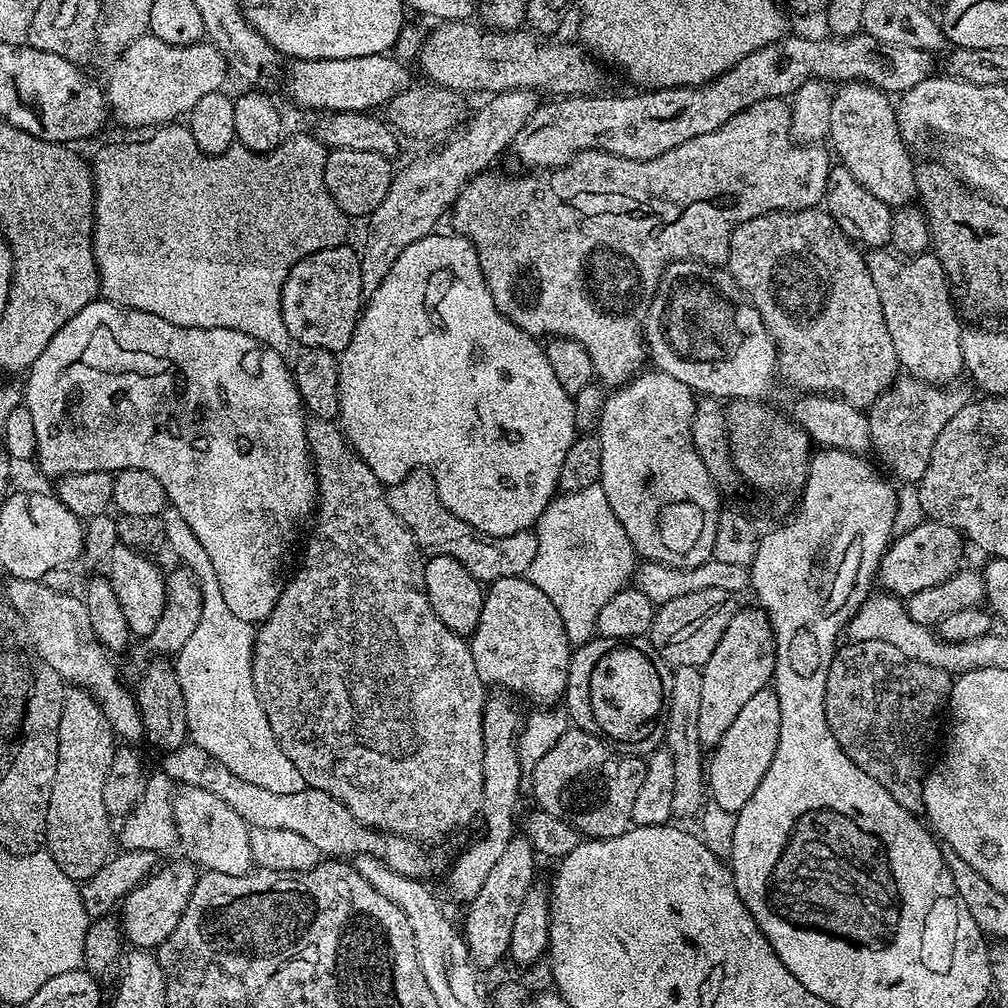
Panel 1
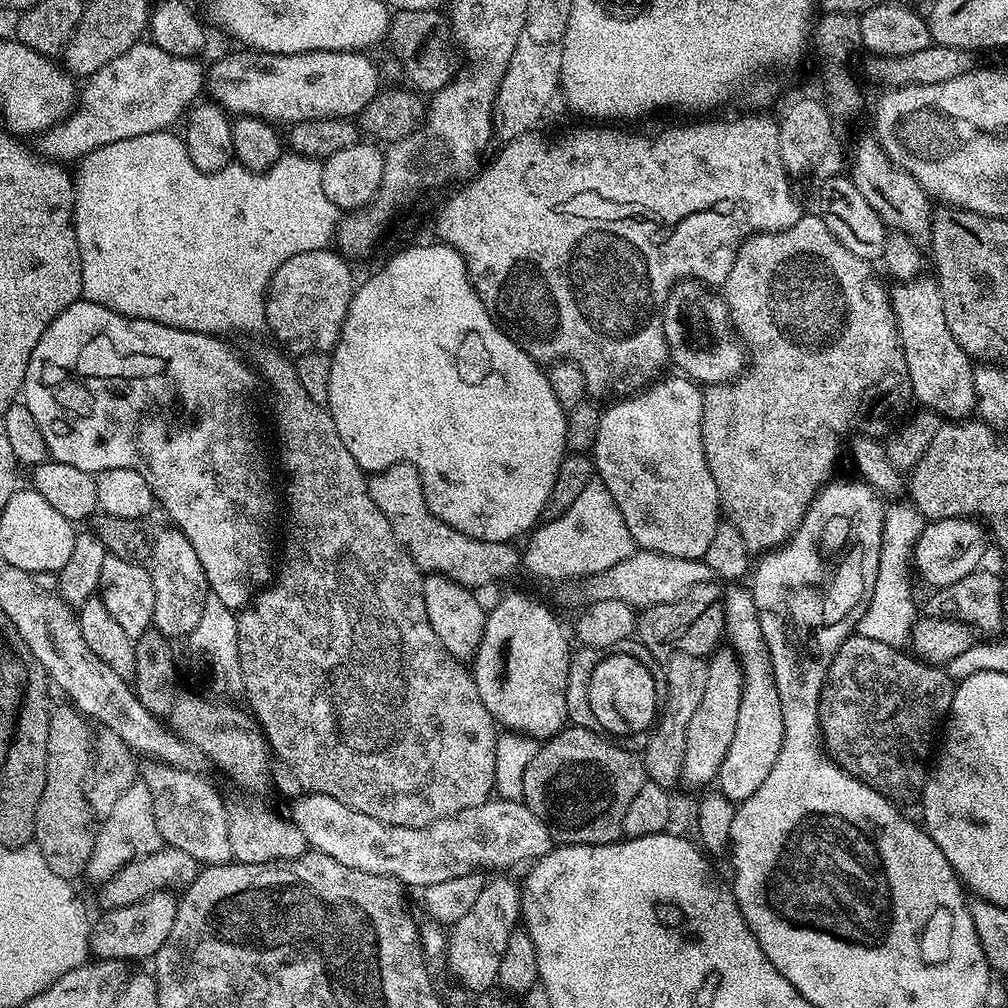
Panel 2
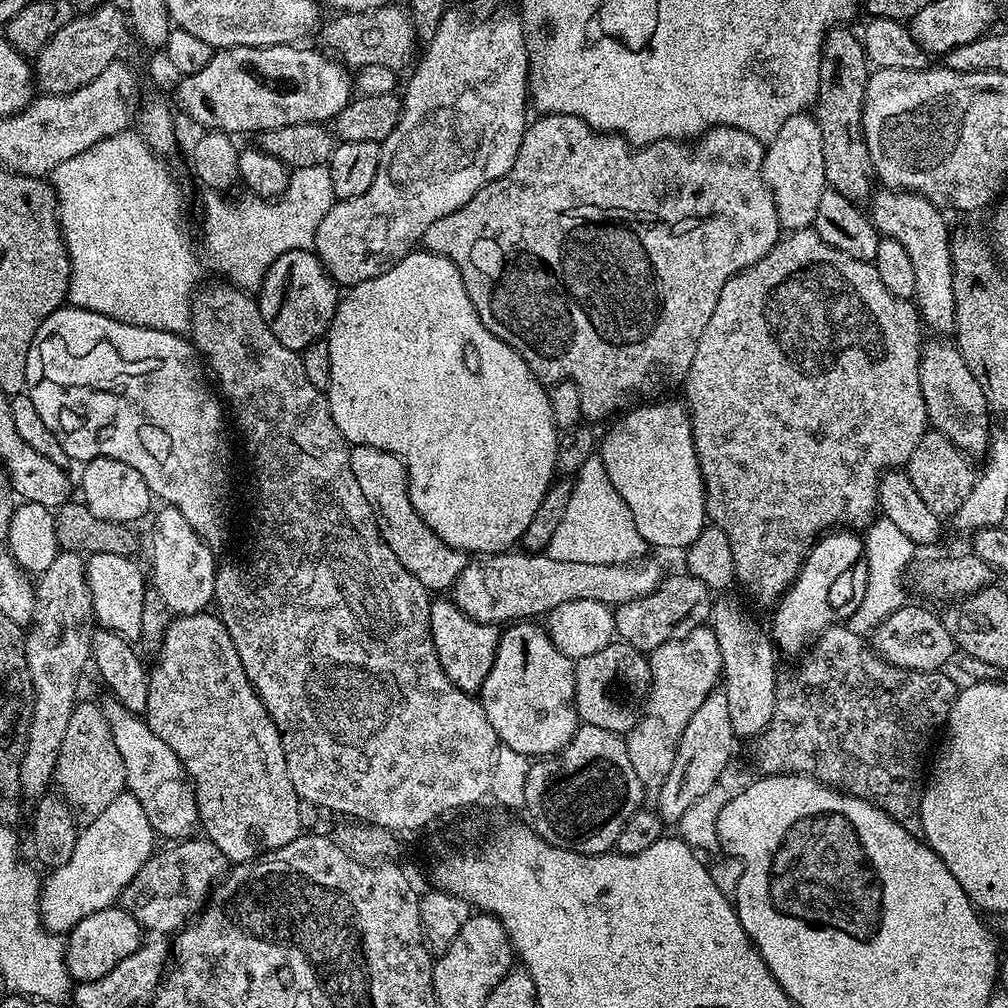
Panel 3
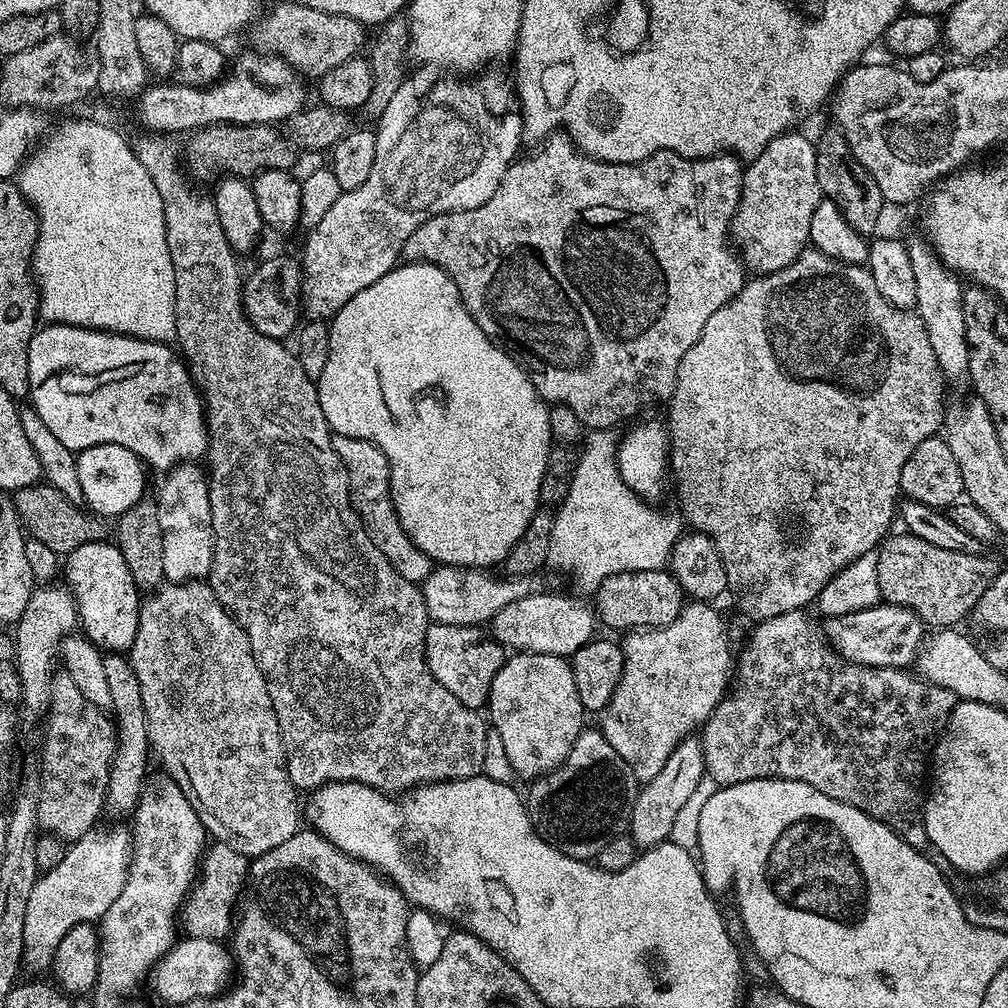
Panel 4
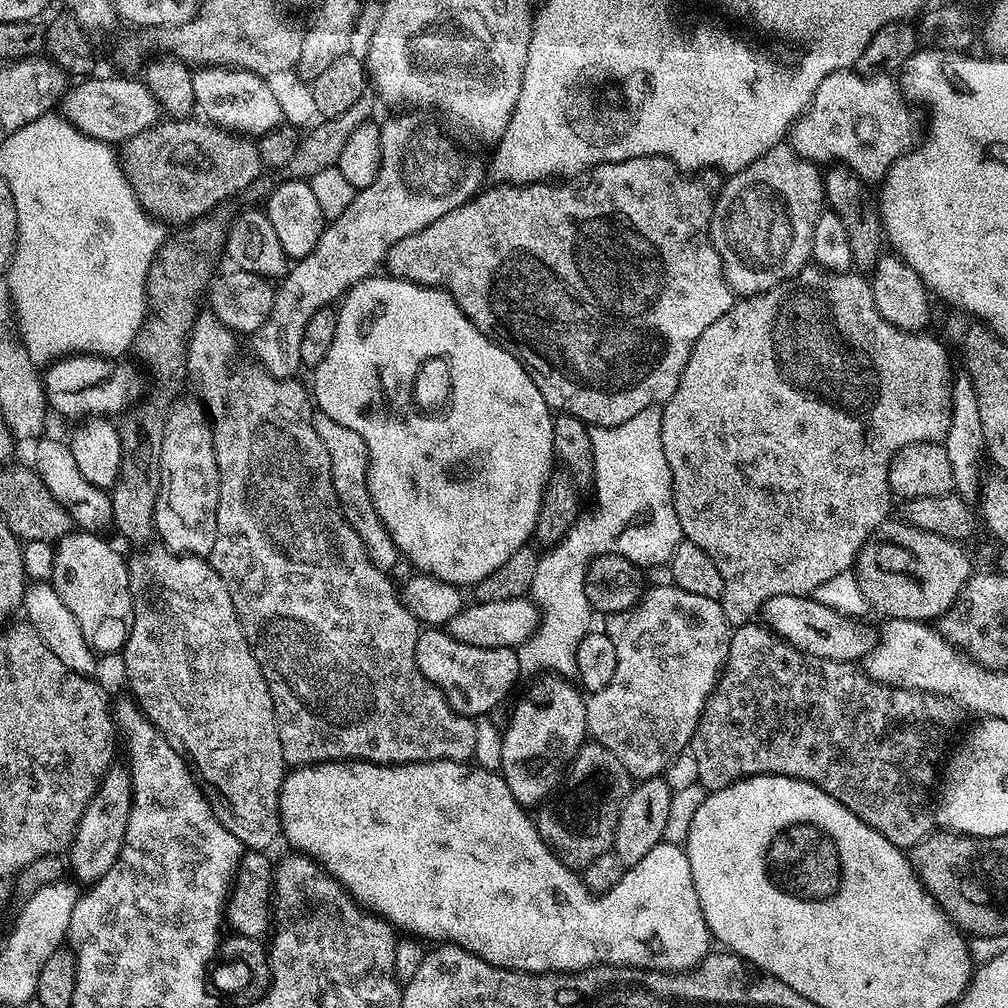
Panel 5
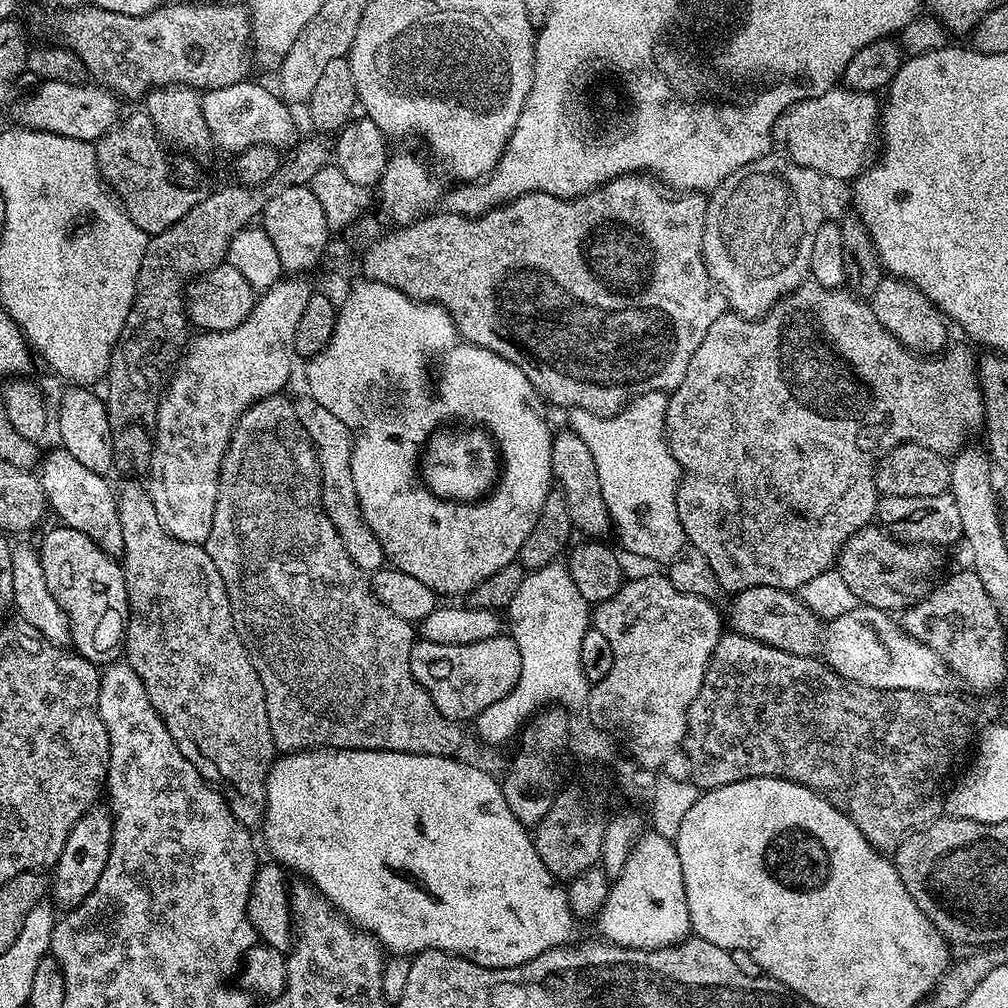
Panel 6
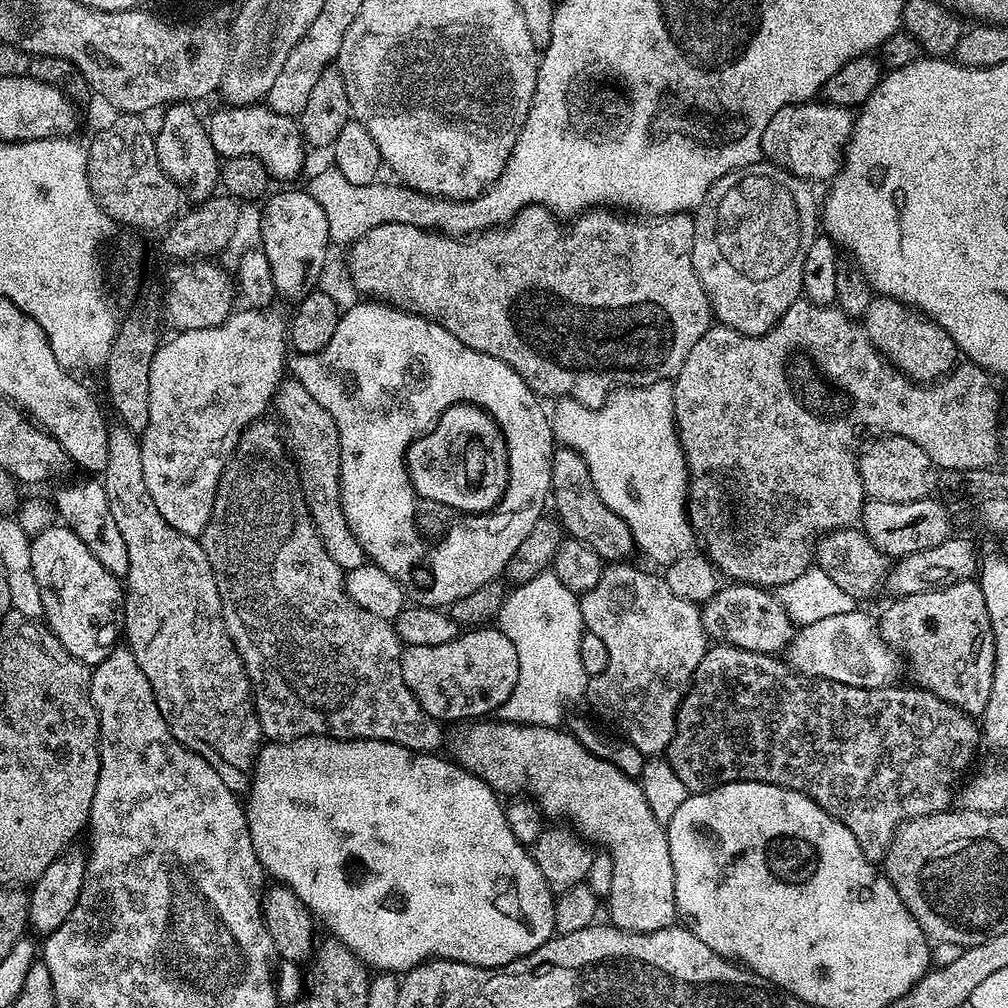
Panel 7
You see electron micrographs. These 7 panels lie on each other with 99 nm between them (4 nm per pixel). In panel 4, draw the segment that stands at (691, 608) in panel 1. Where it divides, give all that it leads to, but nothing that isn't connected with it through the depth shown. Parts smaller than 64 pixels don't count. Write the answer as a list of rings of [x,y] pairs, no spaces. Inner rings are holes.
[[[671,571],[659,572],[619,572],[610,574],[596,588],[594,593],[595,611],[598,620],[608,628],[639,630],[642,628],[662,628],[678,618],[681,608],[686,603],[686,593]]]

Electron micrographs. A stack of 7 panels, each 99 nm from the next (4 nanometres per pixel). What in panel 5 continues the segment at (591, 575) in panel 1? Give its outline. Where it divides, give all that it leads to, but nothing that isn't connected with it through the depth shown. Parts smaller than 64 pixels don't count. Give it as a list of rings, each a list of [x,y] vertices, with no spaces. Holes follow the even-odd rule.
[[[659,407],[642,410],[642,414],[634,414],[626,422],[613,428],[589,427],[592,443],[591,475],[596,475],[596,513],[592,520],[577,519],[570,526],[568,535],[560,539],[560,543],[549,547],[538,562],[538,570],[534,574],[531,599],[538,612],[539,623],[535,632],[525,644],[519,645],[521,673],[555,674],[565,678],[576,675],[576,647],[578,642],[590,630],[588,619],[594,616],[594,609],[588,605],[584,593],[584,579],[588,563],[595,556],[618,554],[641,569],[649,570],[655,564],[667,565],[671,561],[674,550],[682,539],[682,526],[678,522],[678,514],[672,501],[672,475],[666,462],[666,454],[662,446],[662,411]]]

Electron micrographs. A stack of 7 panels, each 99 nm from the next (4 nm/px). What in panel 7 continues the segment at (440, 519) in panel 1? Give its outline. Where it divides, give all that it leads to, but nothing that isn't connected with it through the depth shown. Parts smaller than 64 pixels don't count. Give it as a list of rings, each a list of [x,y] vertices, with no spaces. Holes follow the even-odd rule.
[[[285,378],[276,388],[274,412],[280,415],[279,423],[286,429],[286,447],[295,463],[296,472],[300,475],[300,485],[304,491],[304,501],[316,523],[318,534],[326,546],[326,554],[338,562],[344,573],[358,570],[366,562],[366,557],[358,538],[350,530],[346,522],[346,514],[342,514],[342,498],[340,497],[340,443],[338,442],[338,426],[302,382],[295,378]]]

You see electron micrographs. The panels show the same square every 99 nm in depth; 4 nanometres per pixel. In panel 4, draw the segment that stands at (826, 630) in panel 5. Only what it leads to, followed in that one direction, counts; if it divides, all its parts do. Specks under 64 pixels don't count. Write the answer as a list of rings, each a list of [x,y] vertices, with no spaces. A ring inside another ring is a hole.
[[[881,602],[854,614],[829,616],[826,620],[826,639],[837,654],[851,664],[865,664],[871,668],[907,669],[909,666],[904,660],[910,664],[915,661],[912,648],[917,648],[916,636],[926,636],[926,628],[916,628],[916,632],[908,632],[908,628],[912,628],[912,624],[908,624],[908,620],[912,620],[912,615],[908,616],[911,610],[900,612],[901,609],[900,605]]]

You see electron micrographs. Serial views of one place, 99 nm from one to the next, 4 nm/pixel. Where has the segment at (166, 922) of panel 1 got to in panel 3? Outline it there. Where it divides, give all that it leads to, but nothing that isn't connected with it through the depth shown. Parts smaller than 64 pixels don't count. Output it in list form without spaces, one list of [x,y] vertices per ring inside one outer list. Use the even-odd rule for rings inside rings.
[[[113,906],[103,908],[78,922],[67,933],[64,957],[69,977],[79,983],[90,982],[102,978],[107,971],[114,968],[118,961],[134,954],[142,943],[140,923],[124,908]]]

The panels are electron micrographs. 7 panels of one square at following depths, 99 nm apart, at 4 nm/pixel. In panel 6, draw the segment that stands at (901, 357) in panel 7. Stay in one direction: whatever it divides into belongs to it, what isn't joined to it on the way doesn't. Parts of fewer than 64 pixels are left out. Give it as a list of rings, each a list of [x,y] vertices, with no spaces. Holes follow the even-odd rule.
[[[885,275],[880,281],[878,290],[874,290],[874,294],[870,297],[870,303],[878,322],[882,322],[888,333],[910,351],[930,356],[943,353],[949,347],[949,321],[944,313],[934,306],[934,302],[930,302],[930,298],[926,298],[926,294],[922,294],[922,290],[918,290],[910,282]]]

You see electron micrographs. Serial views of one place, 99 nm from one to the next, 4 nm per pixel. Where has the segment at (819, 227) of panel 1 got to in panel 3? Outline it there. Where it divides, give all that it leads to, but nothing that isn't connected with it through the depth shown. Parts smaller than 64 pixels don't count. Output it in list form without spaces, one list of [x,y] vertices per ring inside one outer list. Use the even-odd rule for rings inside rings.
[[[812,226],[789,231],[762,259],[749,264],[737,276],[730,277],[726,282],[726,286],[722,286],[718,306],[714,306],[714,314],[710,314],[710,322],[706,322],[706,330],[702,330],[702,334],[698,338],[698,346],[694,350],[694,362],[690,362],[690,370],[682,385],[682,393],[684,392],[682,400],[688,409],[688,417],[692,423],[694,450],[698,458],[700,473],[704,479],[704,511],[707,519],[715,527],[720,528],[722,534],[726,534],[726,538],[730,540],[730,551],[734,554],[734,566],[736,567],[736,584],[739,587],[744,587],[758,603],[772,606],[779,601],[780,597],[788,591],[789,586],[795,582],[796,577],[800,575],[800,568],[804,564],[804,559],[808,557],[808,551],[816,545],[821,536],[829,530],[835,529],[839,525],[836,524],[839,520],[848,520],[847,527],[852,530],[867,529],[878,512],[877,496],[881,476],[889,469],[903,469],[907,465],[910,454],[914,454],[914,446],[918,446],[918,442],[924,437],[924,433],[929,431],[930,425],[926,414],[926,402],[922,398],[922,382],[920,381],[920,349],[922,347],[920,328],[922,329],[922,321],[915,303],[912,300],[903,300],[894,294],[890,294],[890,290],[886,290],[886,286],[882,286],[882,282],[878,278],[875,263],[850,258],[850,254],[842,254],[842,250],[834,250],[834,246],[822,242],[822,238],[816,232],[815,227]]]

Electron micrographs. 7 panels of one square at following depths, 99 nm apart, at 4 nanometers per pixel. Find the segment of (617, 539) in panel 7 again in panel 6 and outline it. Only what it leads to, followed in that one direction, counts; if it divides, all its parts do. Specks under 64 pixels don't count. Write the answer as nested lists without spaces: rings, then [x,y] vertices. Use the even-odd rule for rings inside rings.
[[[571,430],[557,431],[552,438],[550,462],[552,475],[558,481],[559,491],[566,498],[566,507],[570,510],[570,522],[577,533],[585,532],[588,538],[604,538],[614,525],[610,518],[610,510],[606,506],[606,498],[602,498],[602,482],[598,482],[598,470],[594,466],[594,454],[586,447],[586,442],[578,438]]]

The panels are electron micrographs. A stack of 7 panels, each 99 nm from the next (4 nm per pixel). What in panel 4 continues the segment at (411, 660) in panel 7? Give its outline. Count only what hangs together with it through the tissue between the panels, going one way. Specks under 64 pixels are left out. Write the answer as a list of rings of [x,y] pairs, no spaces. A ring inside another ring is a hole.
[[[429,623],[426,630],[426,646],[424,657],[430,666],[430,674],[458,698],[467,708],[483,709],[488,703],[490,686],[498,674],[498,670],[504,665],[506,649],[504,645],[496,643],[495,640],[484,636],[479,627],[463,624]]]

